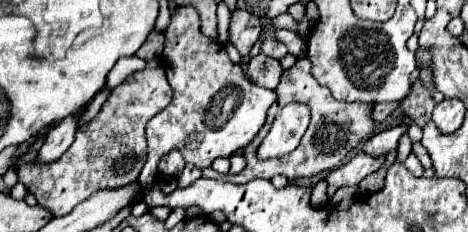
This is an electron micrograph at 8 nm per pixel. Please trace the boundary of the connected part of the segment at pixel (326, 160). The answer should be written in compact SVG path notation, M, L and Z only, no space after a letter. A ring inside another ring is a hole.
M299 58L293 68L283 72L281 84L275 88L275 94L277 94L277 100L269 108L267 120L265 120L261 132L245 148L247 150L247 154L245 154L247 168L243 172L239 172L237 176L230 176L230 174L221 176L221 180L231 182L231 184L245 184L253 178L273 178L275 174L283 174L287 178L311 178L311 176L317 176L321 172L327 172L327 170L341 166L343 160L347 158L347 154L353 148L357 148L361 140L365 140L367 136L371 136L375 132L375 122L371 120L371 108L373 106L349 104L349 102L335 100L327 88L315 84L315 78L311 78L311 64L307 62L307 58ZM287 102L307 102L307 106L311 106L311 114L313 114L311 124L309 124L301 144L291 154L279 156L279 158L273 158L273 160L261 160L261 158L257 158L257 148L261 146L263 138L267 136L277 110L283 108Z

